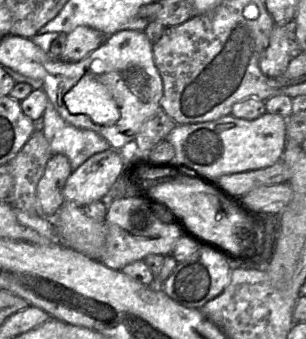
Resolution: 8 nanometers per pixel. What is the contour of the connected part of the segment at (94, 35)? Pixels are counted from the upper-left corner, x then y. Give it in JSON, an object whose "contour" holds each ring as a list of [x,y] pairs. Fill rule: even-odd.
{"contour":[[[78,26],[67,34],[66,45],[59,59],[79,62],[98,49],[106,36],[91,27]]]}

